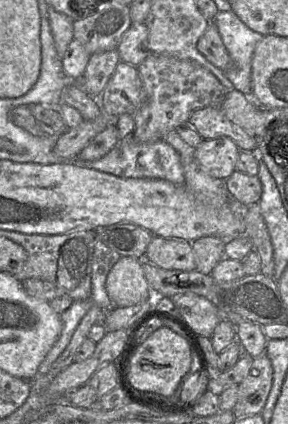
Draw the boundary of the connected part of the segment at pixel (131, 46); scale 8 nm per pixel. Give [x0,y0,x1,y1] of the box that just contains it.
[116,23,151,67]

